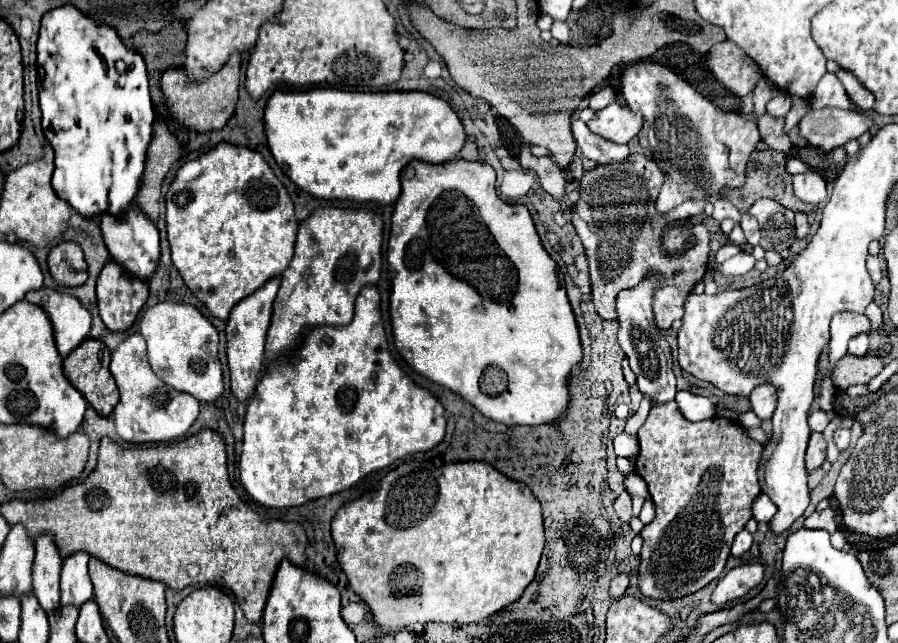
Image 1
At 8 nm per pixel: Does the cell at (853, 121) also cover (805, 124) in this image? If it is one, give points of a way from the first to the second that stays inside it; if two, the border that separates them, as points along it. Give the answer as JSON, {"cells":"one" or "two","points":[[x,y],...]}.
{"cells":"one","points":[[829,128]]}

